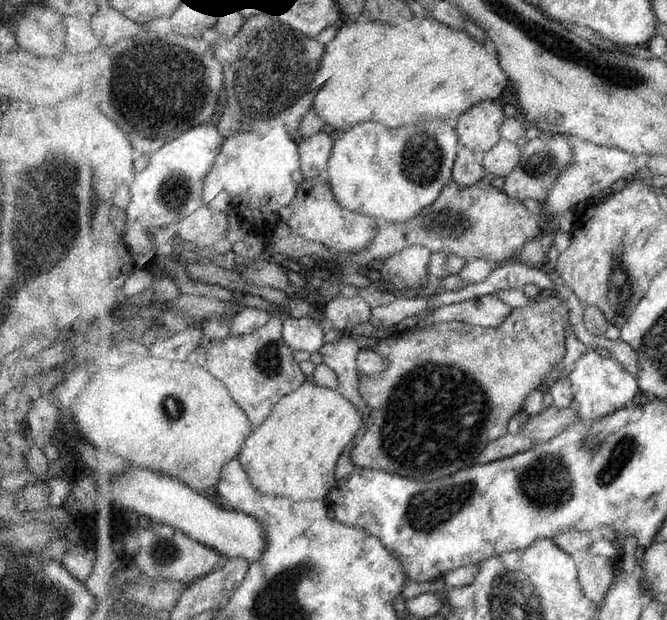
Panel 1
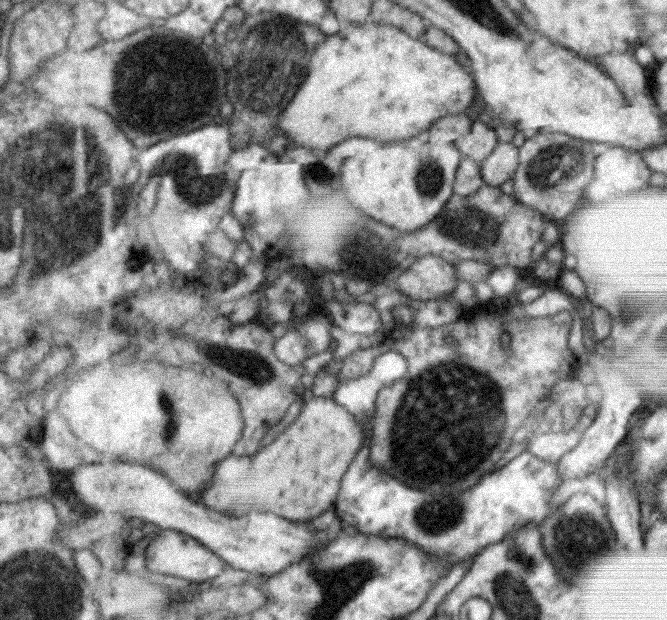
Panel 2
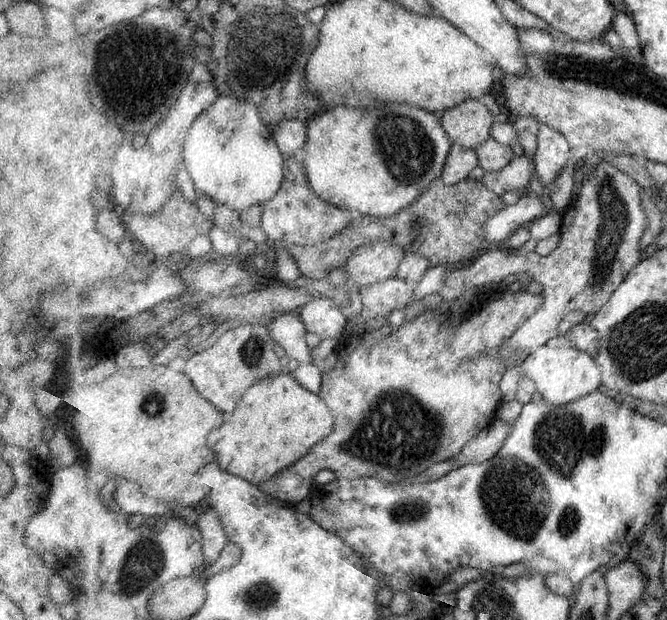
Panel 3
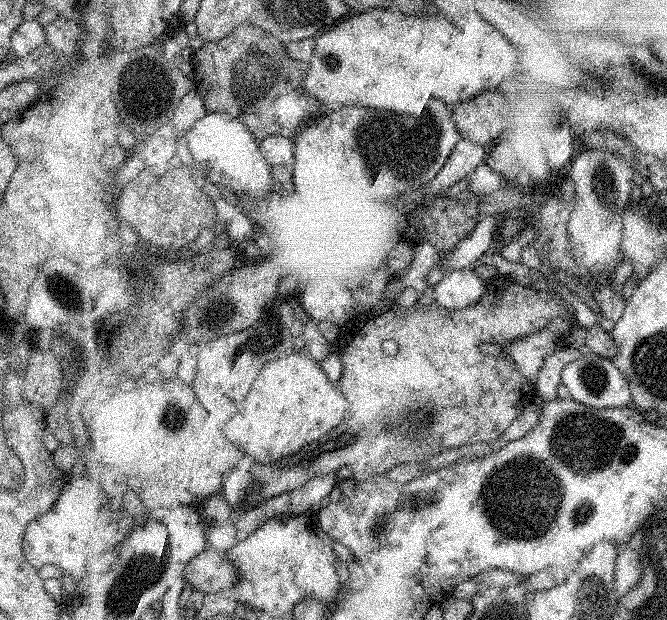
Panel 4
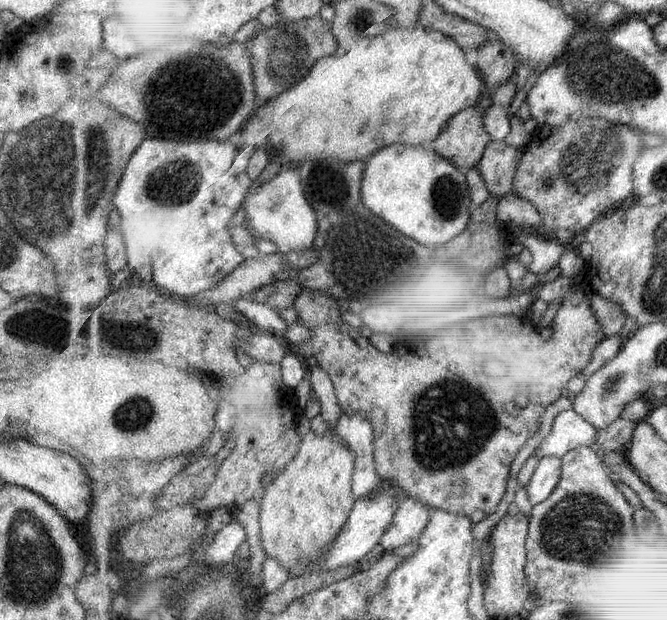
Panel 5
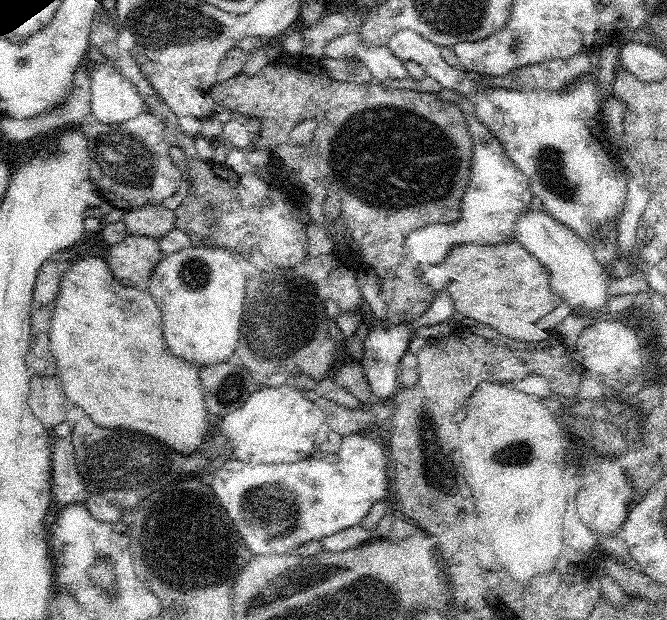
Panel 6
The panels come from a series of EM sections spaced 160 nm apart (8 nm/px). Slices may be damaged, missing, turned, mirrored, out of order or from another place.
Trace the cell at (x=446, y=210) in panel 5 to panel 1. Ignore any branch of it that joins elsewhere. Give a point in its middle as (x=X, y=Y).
(x=391, y=175)

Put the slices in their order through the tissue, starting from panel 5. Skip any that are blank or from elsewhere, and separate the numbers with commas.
5, 6, 2, 1, 3, 4

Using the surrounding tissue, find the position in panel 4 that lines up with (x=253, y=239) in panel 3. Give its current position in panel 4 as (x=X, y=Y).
(x=259, y=241)

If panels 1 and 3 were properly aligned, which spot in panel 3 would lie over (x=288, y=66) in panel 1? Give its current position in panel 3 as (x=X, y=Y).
(x=285, y=35)

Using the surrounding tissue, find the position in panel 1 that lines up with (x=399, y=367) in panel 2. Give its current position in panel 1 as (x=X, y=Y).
(x=395, y=362)

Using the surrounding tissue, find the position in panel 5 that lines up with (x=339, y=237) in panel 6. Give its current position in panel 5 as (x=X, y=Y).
(x=413, y=334)

